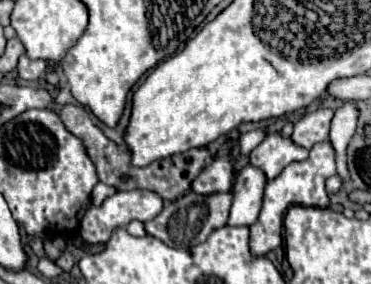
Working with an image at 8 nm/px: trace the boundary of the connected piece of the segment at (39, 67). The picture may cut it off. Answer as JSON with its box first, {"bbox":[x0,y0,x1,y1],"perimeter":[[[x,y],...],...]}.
{"bbox":[18,54,46,80],"perimeter":[[[26,54],[18,60],[18,76],[22,80],[38,80],[46,72],[46,62],[42,60],[30,60]]]}

